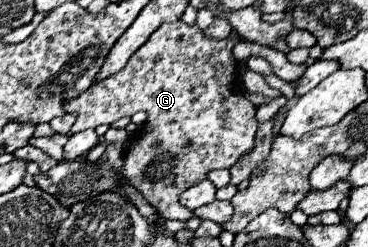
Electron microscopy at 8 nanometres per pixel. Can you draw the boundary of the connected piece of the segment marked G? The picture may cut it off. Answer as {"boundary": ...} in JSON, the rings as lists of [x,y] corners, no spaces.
{"boundary":[[[181,19],[173,23],[163,23],[149,37],[149,41],[131,55],[131,59],[121,71],[99,79],[87,91],[83,91],[83,95],[77,95],[75,99],[71,99],[71,103],[65,103],[67,113],[77,115],[71,133],[79,133],[87,127],[99,127],[103,123],[117,121],[137,111],[145,111],[149,115],[145,125],[141,125],[137,133],[137,145],[133,145],[125,153],[123,177],[159,211],[163,219],[193,219],[193,211],[189,211],[187,207],[179,207],[181,193],[191,185],[203,181],[209,171],[229,169],[243,153],[253,149],[253,137],[259,123],[255,119],[255,105],[249,103],[243,95],[237,95],[239,81],[233,47],[239,41],[239,37],[227,37],[221,41],[211,39],[203,35],[203,29],[199,25],[187,25]]]}

